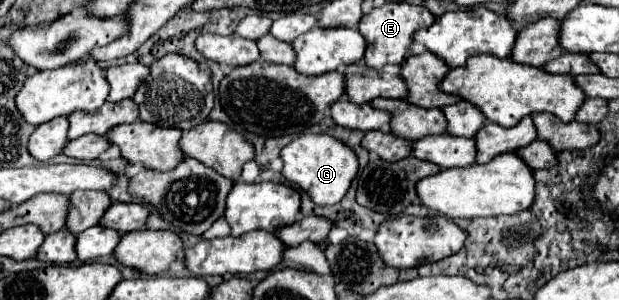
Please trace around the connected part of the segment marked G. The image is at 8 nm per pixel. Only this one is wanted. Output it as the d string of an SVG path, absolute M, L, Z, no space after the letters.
M308 133L308 135L296 137L282 149L280 157L284 161L284 169L282 169L284 177L288 181L294 181L304 191L308 191L312 201L318 205L338 203L346 195L354 177L358 175L356 153L346 143L334 139L332 135L324 135L324 133L320 135Z

